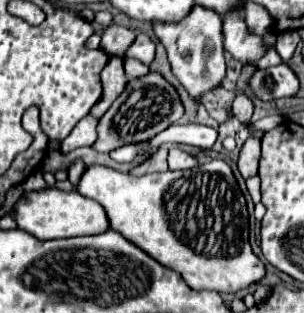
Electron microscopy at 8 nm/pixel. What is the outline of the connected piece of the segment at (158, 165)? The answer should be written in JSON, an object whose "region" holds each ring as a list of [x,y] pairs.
{"region":[[[160,147],[148,161],[144,161],[140,167],[132,169],[130,173],[132,175],[146,175],[146,173],[156,173],[156,171],[166,171],[168,169],[166,155],[168,155],[168,149],[166,147]]]}

